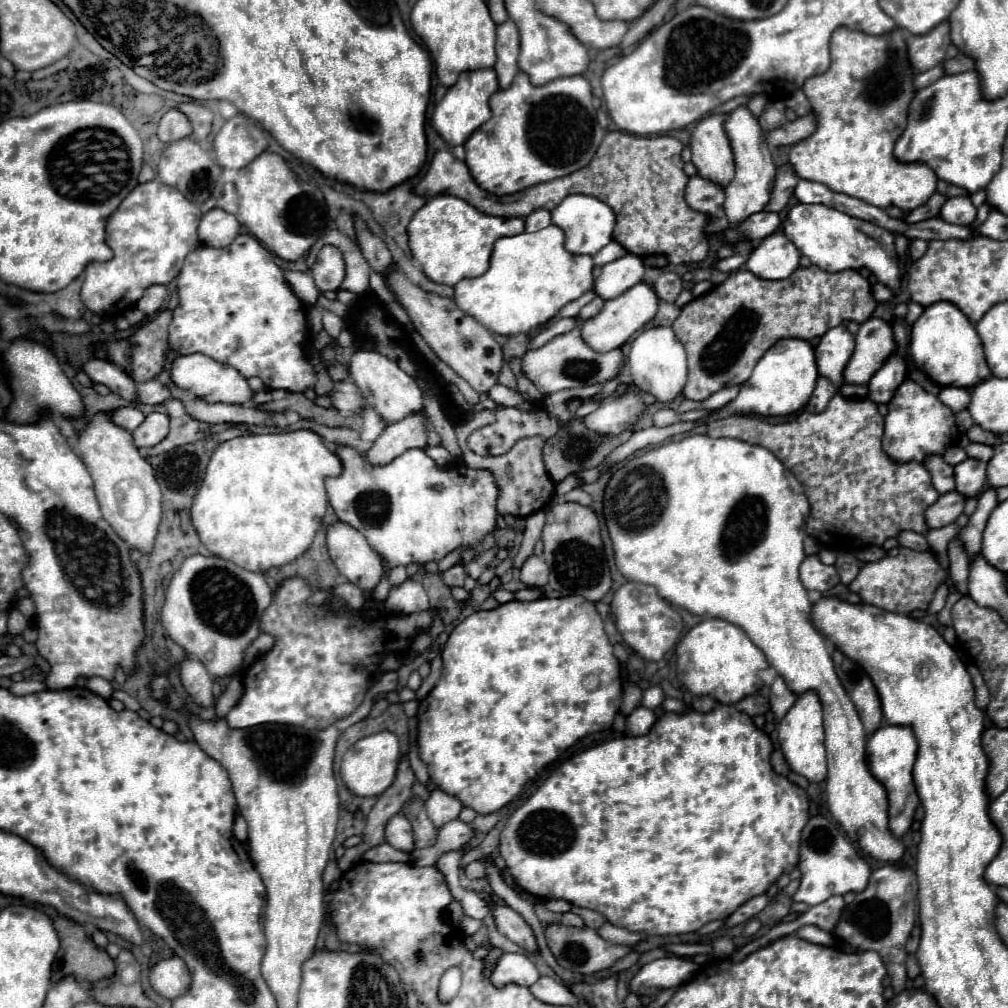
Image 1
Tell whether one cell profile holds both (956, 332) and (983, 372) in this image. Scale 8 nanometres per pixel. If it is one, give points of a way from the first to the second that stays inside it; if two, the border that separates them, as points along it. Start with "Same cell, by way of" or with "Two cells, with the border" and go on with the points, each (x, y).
Same cell, by way of (982, 366)

